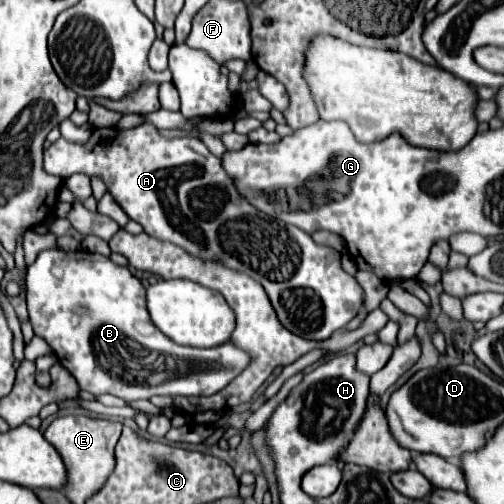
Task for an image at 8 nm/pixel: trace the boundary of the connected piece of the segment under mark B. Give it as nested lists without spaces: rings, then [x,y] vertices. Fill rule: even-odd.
[[[60,248],[40,252],[36,262],[28,266],[26,300],[34,334],[50,344],[56,358],[60,358],[58,362],[76,378],[78,386],[94,396],[112,394],[126,402],[152,396],[210,396],[228,386],[252,362],[252,356],[234,342],[214,348],[190,348],[172,342],[150,320],[142,282],[126,266],[118,266],[102,254],[86,250],[64,252]]]

